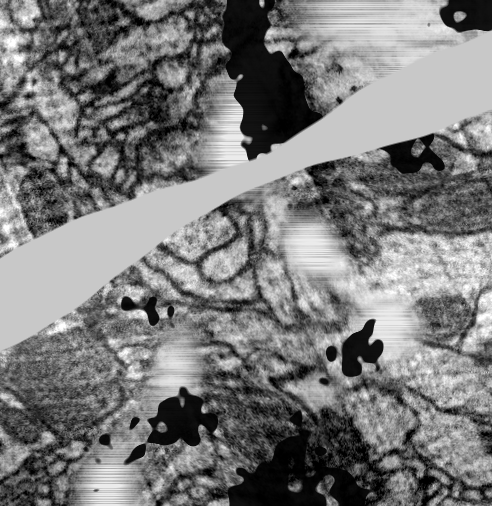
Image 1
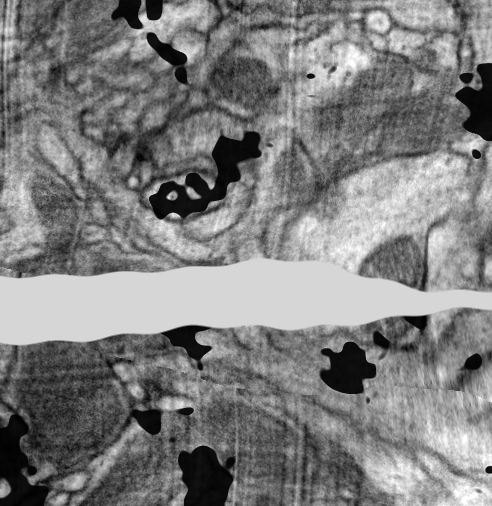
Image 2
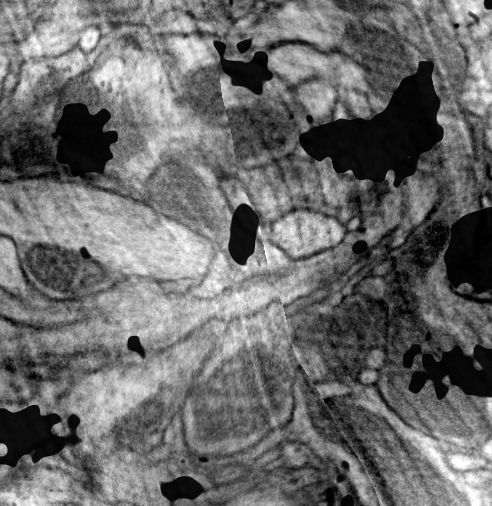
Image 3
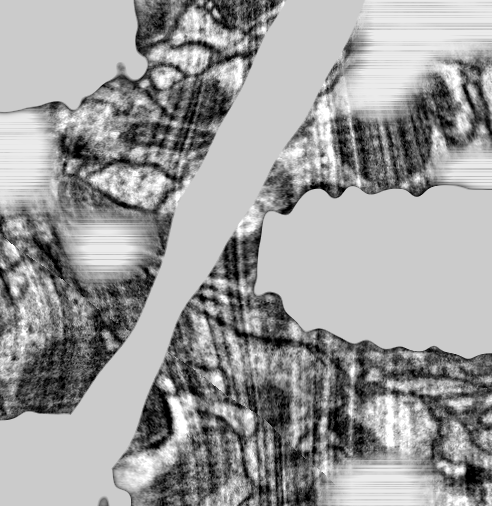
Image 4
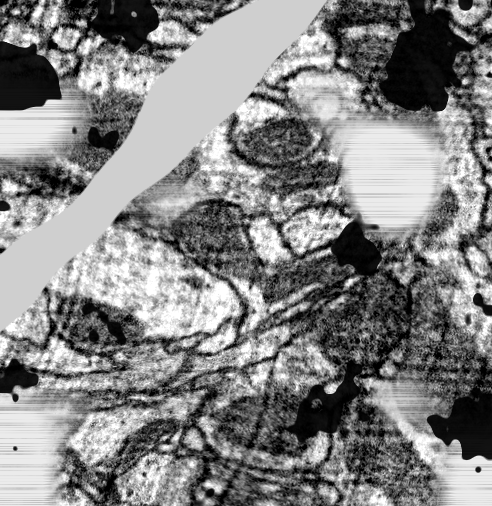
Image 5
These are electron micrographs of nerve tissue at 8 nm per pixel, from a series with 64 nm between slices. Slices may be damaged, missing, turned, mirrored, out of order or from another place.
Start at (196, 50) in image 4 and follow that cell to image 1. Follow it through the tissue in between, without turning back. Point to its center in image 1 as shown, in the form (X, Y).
(140, 47)

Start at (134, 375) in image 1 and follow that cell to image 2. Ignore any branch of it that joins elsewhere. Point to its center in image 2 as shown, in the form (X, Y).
(136, 391)

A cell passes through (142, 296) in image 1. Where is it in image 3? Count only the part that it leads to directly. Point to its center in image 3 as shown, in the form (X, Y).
(374, 288)

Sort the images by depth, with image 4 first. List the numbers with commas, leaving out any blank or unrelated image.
4, 5, 3, 2, 1

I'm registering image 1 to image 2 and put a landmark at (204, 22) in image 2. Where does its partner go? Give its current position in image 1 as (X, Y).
(184, 43)

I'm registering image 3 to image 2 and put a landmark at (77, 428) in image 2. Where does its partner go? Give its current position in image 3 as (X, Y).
(443, 411)

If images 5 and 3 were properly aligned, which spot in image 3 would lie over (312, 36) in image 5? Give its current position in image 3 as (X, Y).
(302, 11)

